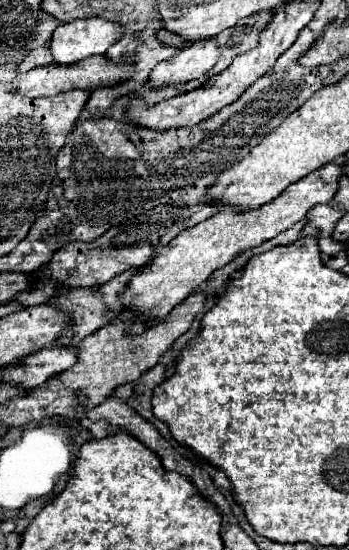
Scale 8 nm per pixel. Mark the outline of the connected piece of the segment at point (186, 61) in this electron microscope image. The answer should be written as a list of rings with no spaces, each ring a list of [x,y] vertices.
[[[215,36],[211,40],[197,40],[183,48],[177,56],[157,64],[149,76],[149,82],[153,86],[161,86],[201,78],[219,62],[221,50],[223,46],[219,46]]]

